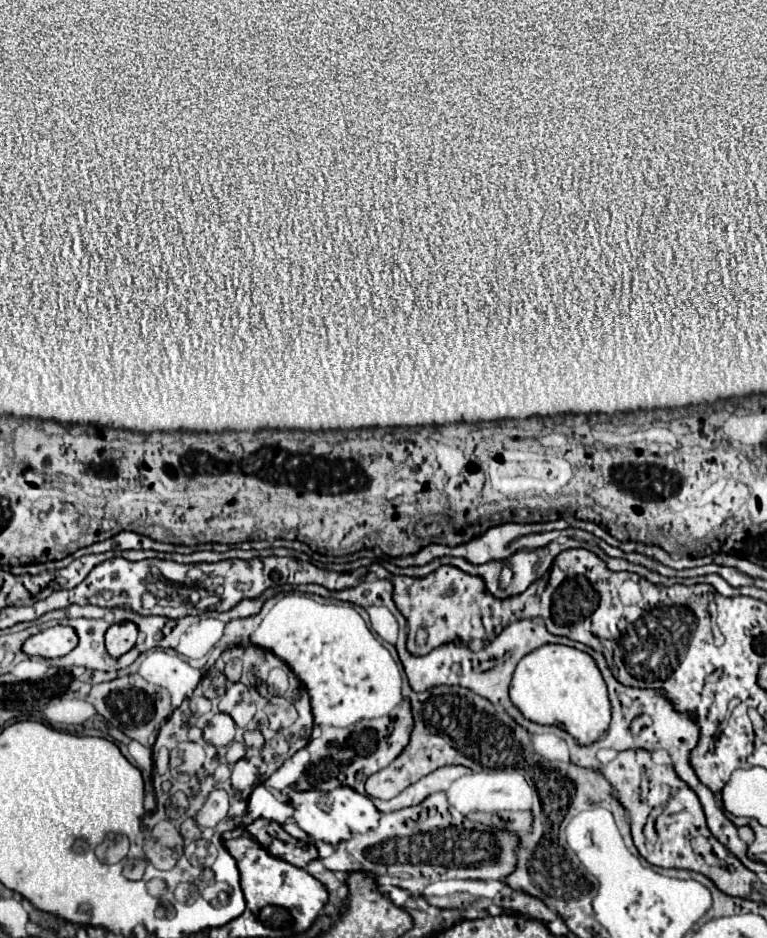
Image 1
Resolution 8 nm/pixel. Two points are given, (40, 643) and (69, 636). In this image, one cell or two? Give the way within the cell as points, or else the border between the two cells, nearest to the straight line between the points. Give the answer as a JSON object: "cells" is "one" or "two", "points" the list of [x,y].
{"cells":"one","points":[[55,641]]}

